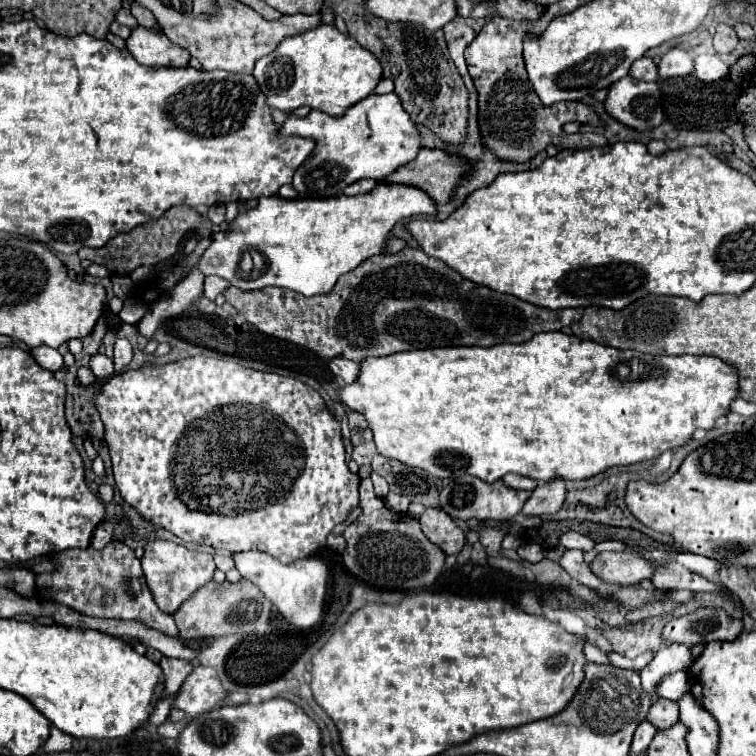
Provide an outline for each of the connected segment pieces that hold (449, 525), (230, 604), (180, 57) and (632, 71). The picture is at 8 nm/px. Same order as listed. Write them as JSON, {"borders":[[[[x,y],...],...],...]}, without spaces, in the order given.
{"borders":[[[[429,507],[419,517],[419,523],[425,537],[435,543],[445,555],[457,555],[463,549],[465,533],[449,515],[445,515],[445,511]]],[[[241,579],[239,583],[229,583],[229,581],[205,583],[185,603],[181,603],[181,607],[173,613],[173,619],[183,639],[207,639],[229,633],[263,631],[269,615],[271,615],[271,603],[261,595],[261,591],[255,585]]],[[[141,25],[135,27],[127,39],[127,49],[141,65],[149,67],[187,67],[191,59],[189,51],[171,43],[163,33],[145,29]]],[[[641,57],[637,61],[633,61],[633,65],[629,67],[629,75],[641,81],[655,81],[657,79],[657,67],[653,63],[653,59],[649,57]]]]}

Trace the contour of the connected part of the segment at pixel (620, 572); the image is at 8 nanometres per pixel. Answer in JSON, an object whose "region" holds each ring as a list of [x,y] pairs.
{"region":[[[601,551],[589,567],[599,579],[613,585],[639,585],[643,579],[651,579],[653,575],[653,567],[633,551]]]}

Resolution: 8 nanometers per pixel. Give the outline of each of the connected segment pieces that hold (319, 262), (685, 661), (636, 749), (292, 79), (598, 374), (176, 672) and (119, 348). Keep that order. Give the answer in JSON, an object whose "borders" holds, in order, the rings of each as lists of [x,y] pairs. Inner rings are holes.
{"borders":[[[[379,183],[373,191],[355,197],[261,197],[257,207],[237,215],[229,229],[211,235],[211,245],[199,259],[199,271],[205,277],[217,275],[243,291],[275,285],[305,297],[323,295],[341,275],[381,253],[393,225],[413,215],[435,215],[435,203],[425,191],[407,185]]],[[[673,643],[669,647],[663,647],[659,649],[653,659],[639,671],[641,675],[641,687],[653,695],[661,683],[661,679],[665,675],[671,675],[671,673],[677,673],[677,671],[685,671],[689,665],[693,663],[693,657],[691,657],[691,651],[689,647],[681,645],[681,643]]],[[[644,720],[643,723],[637,725],[637,731],[633,733],[633,743],[631,743],[631,755],[639,755],[639,753],[645,753],[653,735],[657,733],[657,729],[647,723],[647,720]]],[[[321,23],[317,29],[285,37],[281,45],[257,61],[253,77],[261,91],[265,91],[267,103],[273,109],[289,113],[307,105],[327,115],[341,117],[351,105],[373,93],[381,79],[381,63],[353,37]]],[[[561,331],[553,333],[537,333],[531,341],[521,345],[493,345],[493,347],[435,347],[425,351],[401,351],[397,355],[385,355],[381,359],[365,359],[359,363],[359,375],[355,383],[343,385],[337,391],[339,401],[361,413],[373,431],[373,441],[377,451],[383,457],[397,459],[409,467],[421,467],[429,471],[433,477],[461,477],[473,475],[487,483],[495,483],[507,473],[525,475],[547,483],[553,477],[561,477],[565,481],[571,479],[587,479],[615,465],[631,465],[639,461],[649,461],[659,457],[665,449],[673,449],[685,445],[687,439],[693,437],[695,429],[713,429],[717,419],[729,411],[733,399],[737,399],[737,371],[725,361],[711,355],[681,355],[681,357],[665,357],[665,355],[647,355],[639,351],[621,351],[605,345],[597,345],[593,341],[581,341],[575,335],[565,335]]],[[[163,657],[159,665],[161,665],[163,675],[165,675],[165,689],[161,693],[161,699],[163,699],[163,697],[169,697],[169,695],[175,695],[175,691],[183,683],[183,679],[191,673],[193,665],[189,661],[171,659],[171,657]]],[[[115,343],[115,353],[113,353],[113,363],[115,363],[115,373],[121,373],[129,361],[133,359],[133,349],[131,343]]]]}

